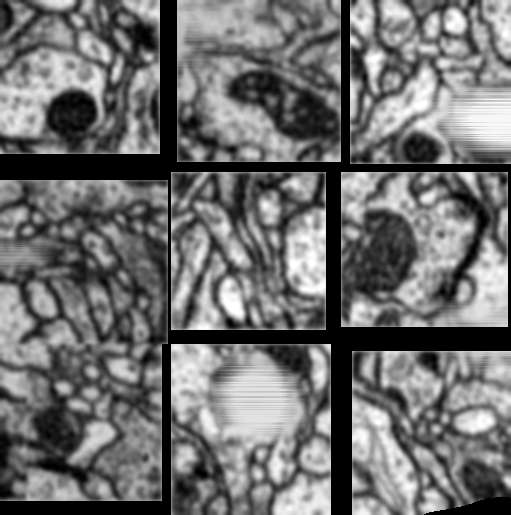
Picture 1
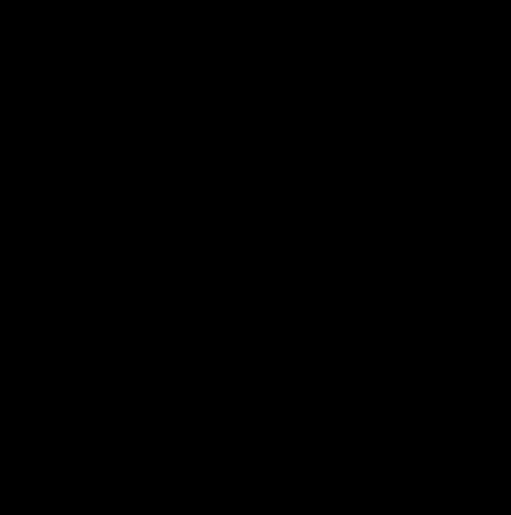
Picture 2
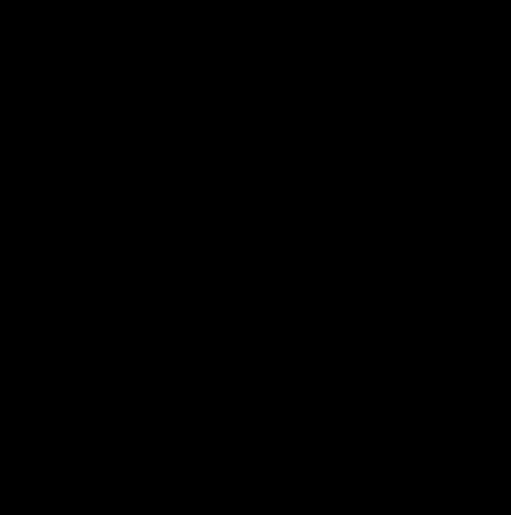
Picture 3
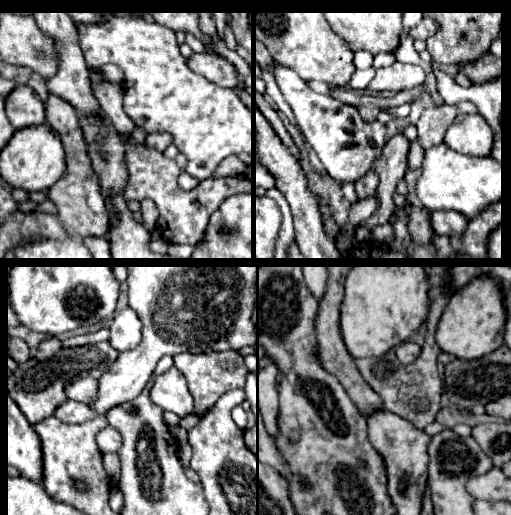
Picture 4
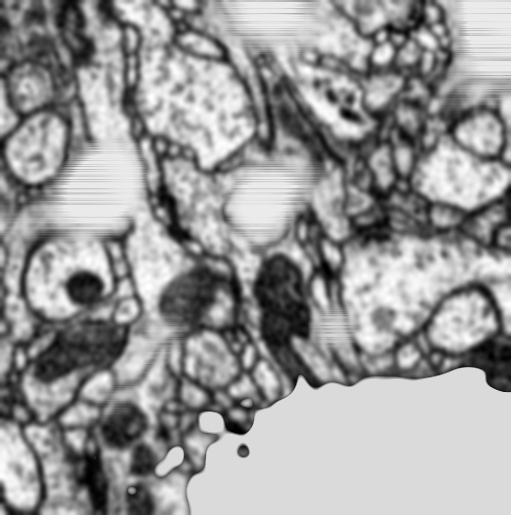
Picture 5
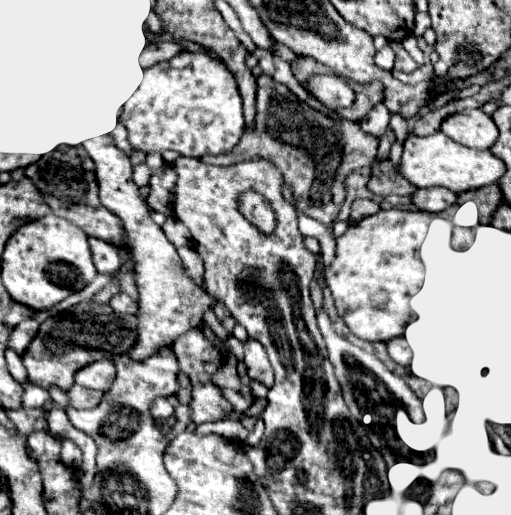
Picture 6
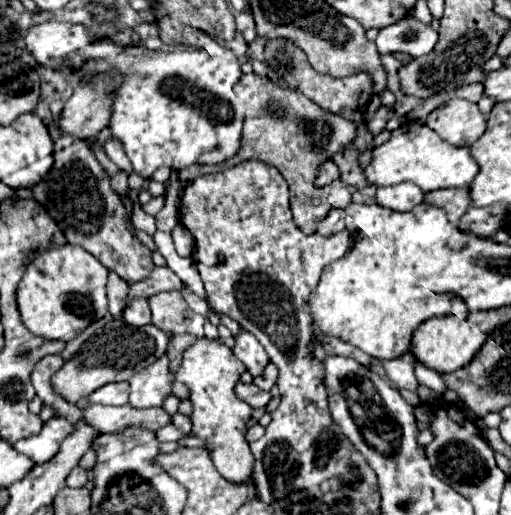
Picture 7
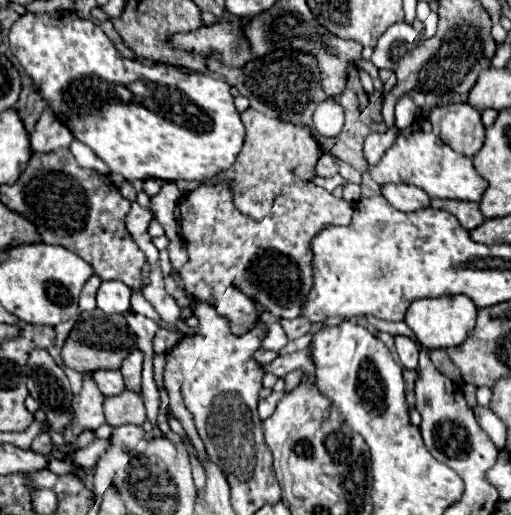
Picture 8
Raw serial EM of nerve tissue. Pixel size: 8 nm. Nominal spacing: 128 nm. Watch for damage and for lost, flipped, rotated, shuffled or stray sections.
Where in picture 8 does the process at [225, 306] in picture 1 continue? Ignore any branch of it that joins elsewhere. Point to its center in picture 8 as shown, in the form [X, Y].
[409, 352]

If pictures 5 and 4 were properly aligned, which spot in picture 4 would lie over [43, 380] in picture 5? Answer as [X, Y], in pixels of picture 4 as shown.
[44, 383]

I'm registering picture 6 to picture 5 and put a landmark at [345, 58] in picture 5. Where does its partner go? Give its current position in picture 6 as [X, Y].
[343, 64]

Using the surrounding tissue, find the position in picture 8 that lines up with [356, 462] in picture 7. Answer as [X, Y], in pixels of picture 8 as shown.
[355, 437]

